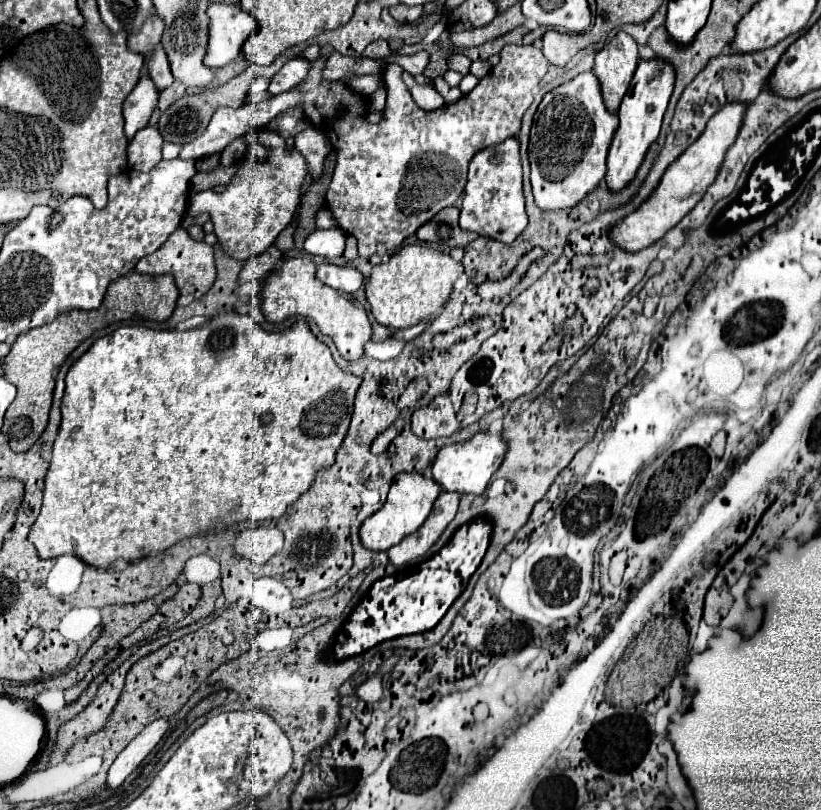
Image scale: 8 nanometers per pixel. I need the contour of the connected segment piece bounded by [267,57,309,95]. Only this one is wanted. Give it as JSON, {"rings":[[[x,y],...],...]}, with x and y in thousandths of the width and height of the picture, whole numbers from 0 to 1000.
{"rings":[[[362,70],[362,73],[354,73],[350,75],[330,98],[325,112],[328,117],[340,117],[340,115],[347,115],[347,112],[354,112],[357,107],[362,107],[369,95],[374,93],[376,88],[376,75]]]}

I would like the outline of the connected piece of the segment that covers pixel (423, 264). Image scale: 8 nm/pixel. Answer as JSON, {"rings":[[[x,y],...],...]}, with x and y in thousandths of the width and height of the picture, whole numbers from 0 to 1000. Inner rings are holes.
{"rings":[[[493,302],[476,320],[467,322],[452,335],[445,352],[445,367],[459,399],[476,406],[496,406],[515,394],[537,386],[540,374],[549,364],[554,344],[564,337],[564,327],[547,312],[520,302]]]}

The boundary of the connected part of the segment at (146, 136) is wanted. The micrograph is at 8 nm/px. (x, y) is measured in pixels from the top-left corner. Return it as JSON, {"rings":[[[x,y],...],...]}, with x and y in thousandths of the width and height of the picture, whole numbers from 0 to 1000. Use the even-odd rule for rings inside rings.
{"rings":[[[177,157],[167,162],[155,181],[157,204],[174,214],[184,211],[196,199],[196,181],[199,181],[199,169],[191,162],[191,157]]]}

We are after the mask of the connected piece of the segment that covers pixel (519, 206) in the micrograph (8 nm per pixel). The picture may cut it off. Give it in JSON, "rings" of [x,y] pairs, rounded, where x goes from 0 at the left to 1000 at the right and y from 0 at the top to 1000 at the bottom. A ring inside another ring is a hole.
{"rings":[[[622,169],[608,179],[579,189],[571,201],[571,221],[564,238],[559,278],[566,285],[579,285],[588,293],[608,295],[610,300],[622,300],[639,283],[642,263],[635,231],[635,199],[630,172]]]}

